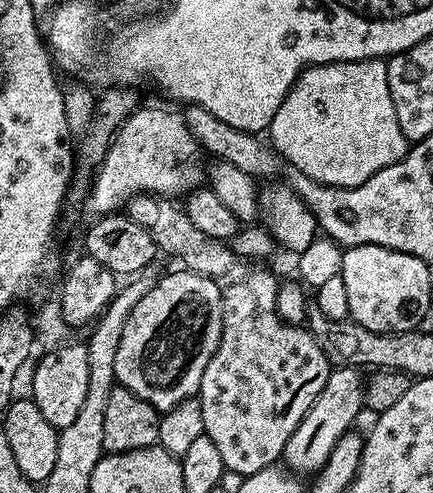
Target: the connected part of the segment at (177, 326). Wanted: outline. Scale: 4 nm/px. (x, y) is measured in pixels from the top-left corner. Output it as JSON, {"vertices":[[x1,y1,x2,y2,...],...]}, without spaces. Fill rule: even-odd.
{"vertices":[[182,270,158,279,131,310,115,354,116,383,164,414,201,391,203,370,221,341,223,288,216,279]]}

